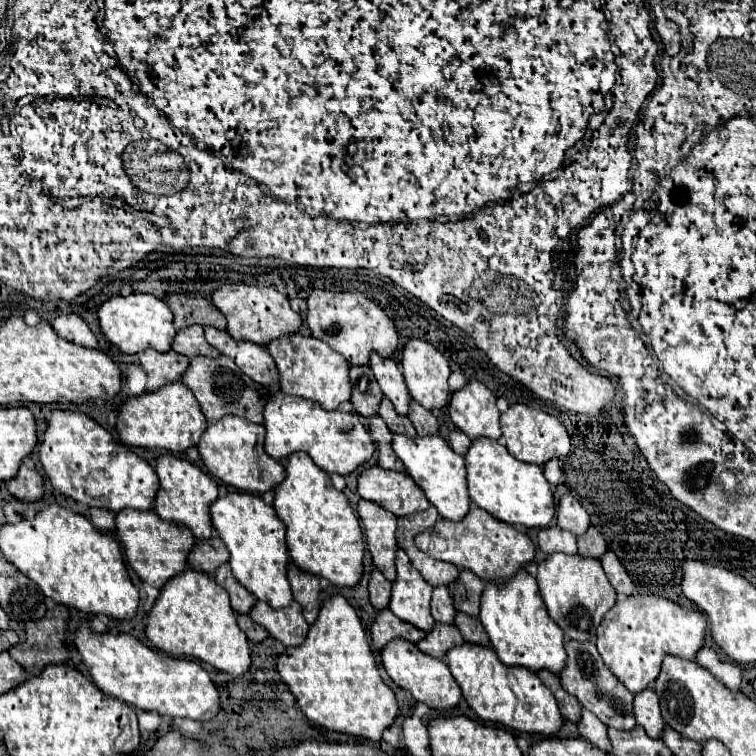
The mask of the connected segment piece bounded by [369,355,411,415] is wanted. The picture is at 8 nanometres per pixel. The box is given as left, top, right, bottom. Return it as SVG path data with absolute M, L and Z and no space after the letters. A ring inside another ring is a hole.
M373 355L369 367L373 369L375 379L377 379L381 391L385 393L385 397L391 399L395 411L399 415L407 415L411 395L409 395L409 389L405 385L405 379L403 379L399 365L393 359L379 359L377 355Z

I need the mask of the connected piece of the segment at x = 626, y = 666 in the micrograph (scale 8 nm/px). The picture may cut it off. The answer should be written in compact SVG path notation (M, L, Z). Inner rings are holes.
M631 595L617 599L615 607L603 617L603 623L597 631L597 649L605 661L605 665L615 673L615 677L631 691L641 693L653 685L661 671L661 663L665 655L675 655L681 659L695 661L699 649L705 645L705 629L707 621L705 615L693 609L685 609L669 599L655 597L655 595Z

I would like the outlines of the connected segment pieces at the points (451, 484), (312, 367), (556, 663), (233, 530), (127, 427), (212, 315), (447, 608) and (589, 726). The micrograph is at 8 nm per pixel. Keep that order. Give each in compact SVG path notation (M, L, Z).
M393 435L393 451L407 467L411 479L423 489L427 499L437 507L439 515L449 521L461 521L469 509L471 499L467 493L467 471L465 471L465 459L457 455L447 441L443 441L439 435L427 435L427 437L415 437L409 439L407 435Z
M295 333L295 335L279 339L279 343L271 343L269 353L277 363L283 393L317 401L327 411L333 411L341 403L351 399L349 363L343 355L331 351L327 343L313 337L301 337L299 333Z
M523 571L523 575L515 575L515 579L507 583L507 587L491 587L487 583L481 599L479 621L483 623L499 659L507 667L525 667L533 673L547 669L555 675L565 669L567 651L563 631L549 617L537 581L527 571Z
M229 493L225 497L219 497L211 505L211 515L213 515L215 531L225 541L231 553L229 565L233 569L235 579L259 601L265 601L273 609L289 607L293 603L293 595L287 579L289 553L285 541L285 525L277 517L275 509L257 495Z
M181 381L169 383L159 393L129 397L123 403L123 411L117 417L117 433L121 437L121 443L145 449L165 449L173 455L185 453L189 447L197 447L205 429L207 419L199 403Z
M171 293L171 295L165 295L165 301L169 303L169 307L175 315L175 329L177 331L191 327L191 325L217 327L217 329L227 327L225 317L219 313L217 307L211 307L211 303L205 297Z
M435 587L433 589L431 615L439 623L445 623L445 625L453 625L455 623L455 607L453 607L453 599L451 599L447 587Z
M583 709L583 719L579 723L579 733L581 733L583 739L591 741L601 751L611 753L611 743L609 743L609 737L607 737L607 727L595 715L591 715L591 711L587 711L587 709Z

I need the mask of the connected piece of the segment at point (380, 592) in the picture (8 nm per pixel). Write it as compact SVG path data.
M373 571L371 573L371 581L369 581L369 597L371 603L377 611L387 609L389 607L389 599L391 599L391 583L383 577L381 571Z

